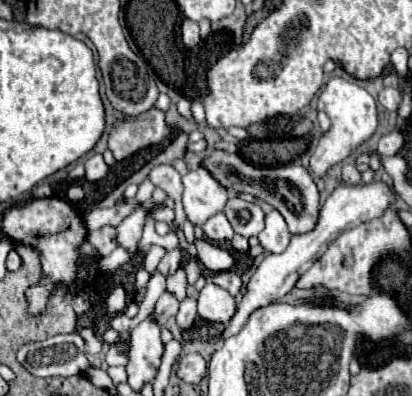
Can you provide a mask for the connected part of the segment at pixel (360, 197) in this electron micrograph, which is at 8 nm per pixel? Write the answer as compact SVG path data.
M376 181L372 185L362 185L362 187L338 187L326 201L324 205L320 207L320 215L318 215L318 223L314 227L314 231L308 231L306 235L294 235L290 239L290 245L284 253L280 255L266 255L264 261L258 265L256 273L250 277L248 285L246 285L246 293L234 313L234 317L230 319L230 323L226 325L226 329L222 331L220 339L226 339L230 335L236 335L248 321L248 317L264 307L264 305L270 305L278 299L282 299L286 293L292 291L294 283L298 281L298 277L308 271L316 259L320 259L324 255L324 251L330 247L330 243L344 231L364 223L364 221L370 221L374 217L380 217L392 203L396 201L396 195L392 193L392 189L388 189L386 183L382 181Z

